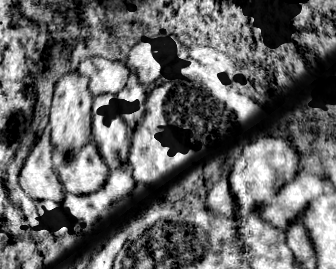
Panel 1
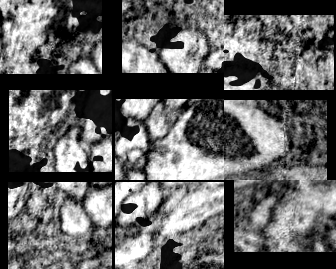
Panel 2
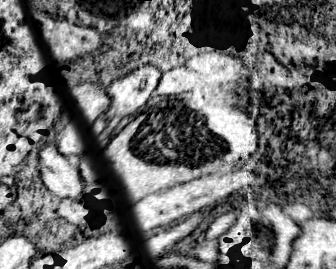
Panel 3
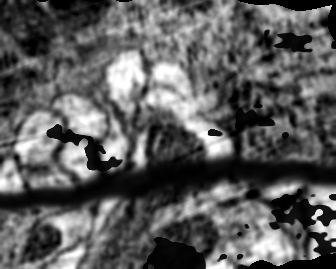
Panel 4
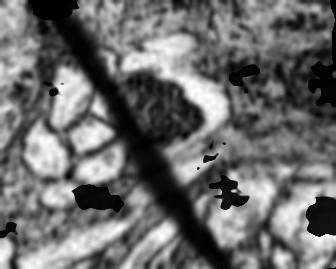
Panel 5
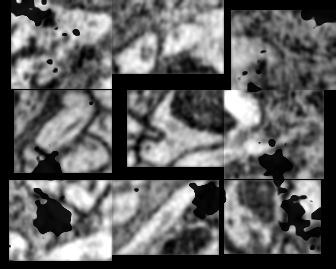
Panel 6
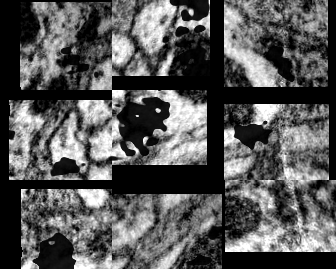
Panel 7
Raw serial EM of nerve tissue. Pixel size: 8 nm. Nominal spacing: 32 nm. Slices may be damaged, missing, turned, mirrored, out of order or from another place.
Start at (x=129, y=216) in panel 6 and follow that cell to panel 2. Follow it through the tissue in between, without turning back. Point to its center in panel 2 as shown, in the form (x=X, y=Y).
(x=134, y=250)

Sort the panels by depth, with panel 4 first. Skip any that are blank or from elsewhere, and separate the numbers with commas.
4, 1, 7, 2, 5, 3, 6

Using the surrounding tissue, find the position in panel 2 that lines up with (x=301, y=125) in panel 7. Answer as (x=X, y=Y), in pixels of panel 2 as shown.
(x=304, y=164)

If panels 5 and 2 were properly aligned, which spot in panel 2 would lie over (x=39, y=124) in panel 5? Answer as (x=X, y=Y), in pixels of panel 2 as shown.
(x=68, y=140)

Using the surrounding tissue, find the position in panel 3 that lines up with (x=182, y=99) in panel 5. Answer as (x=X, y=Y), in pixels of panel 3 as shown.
(x=206, y=128)

